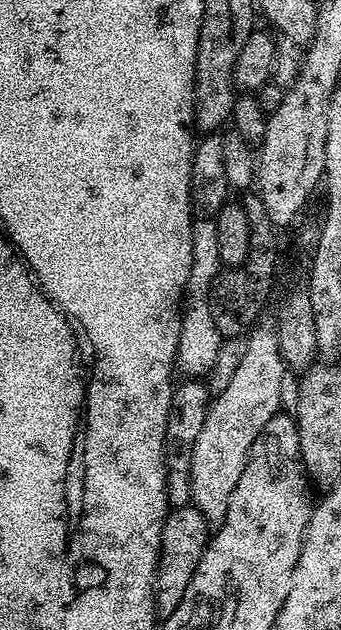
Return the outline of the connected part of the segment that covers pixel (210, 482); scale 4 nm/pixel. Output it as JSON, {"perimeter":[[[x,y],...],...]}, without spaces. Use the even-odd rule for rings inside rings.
{"perimeter":[[[265,321],[259,322],[245,340],[240,365],[236,365],[228,389],[213,396],[208,417],[204,417],[204,429],[200,429],[196,446],[192,448],[190,503],[206,519],[207,528],[222,526],[232,489],[236,489],[240,473],[244,473],[256,437],[260,437],[264,425],[279,414],[285,375],[288,375],[288,368],[278,352],[278,332],[271,324],[269,327]]]}

